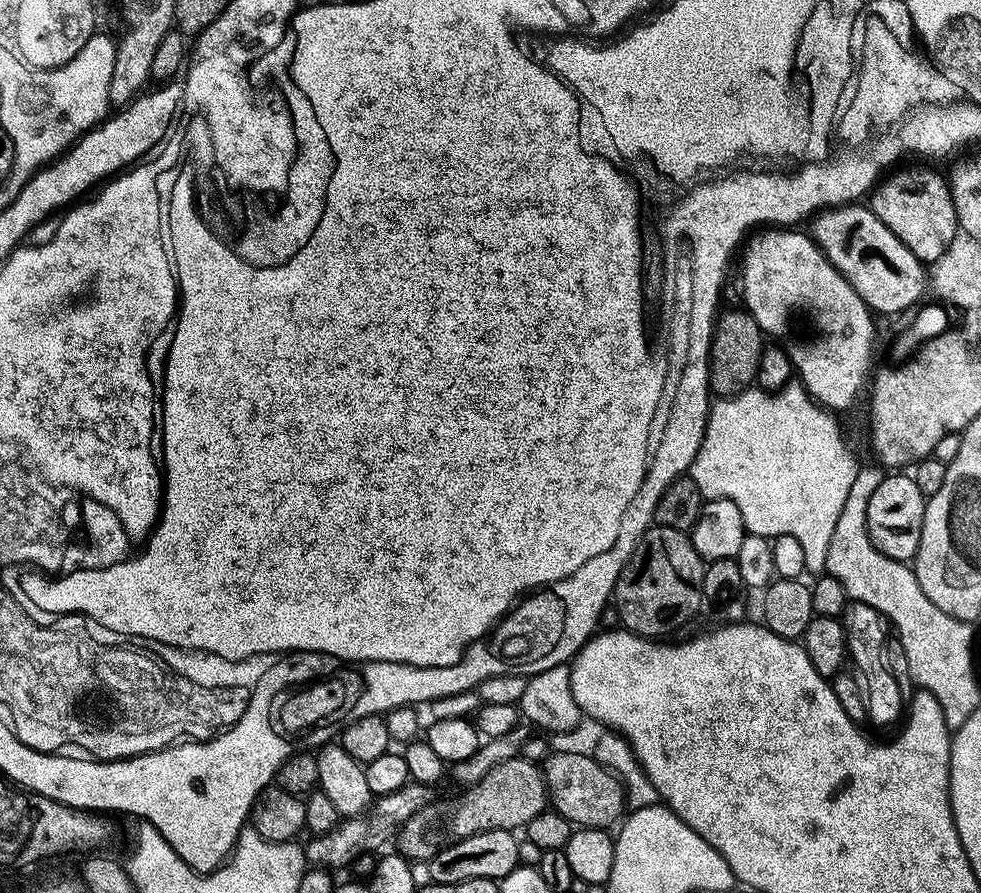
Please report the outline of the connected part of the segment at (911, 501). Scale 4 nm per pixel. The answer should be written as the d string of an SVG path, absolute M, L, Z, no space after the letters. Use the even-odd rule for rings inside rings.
M888 474L875 491L869 506L869 536L874 546L890 559L915 561L922 542L922 526L926 518L928 500L908 474Z

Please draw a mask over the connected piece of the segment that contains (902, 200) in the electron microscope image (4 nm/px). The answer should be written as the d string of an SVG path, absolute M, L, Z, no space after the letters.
M924 168L921 172L896 176L883 184L884 181L871 193L872 213L882 222L886 222L886 226L890 226L890 230L896 235L897 241L905 244L925 265L936 265L960 232L949 181Z

